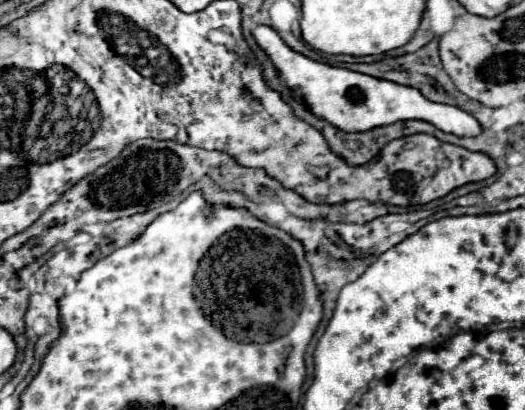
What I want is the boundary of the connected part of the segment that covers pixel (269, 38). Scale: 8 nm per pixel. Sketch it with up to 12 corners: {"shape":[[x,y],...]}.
{"shape":[[252,29],[292,95],[340,131],[420,119],[478,137],[466,111],[330,67]]}

